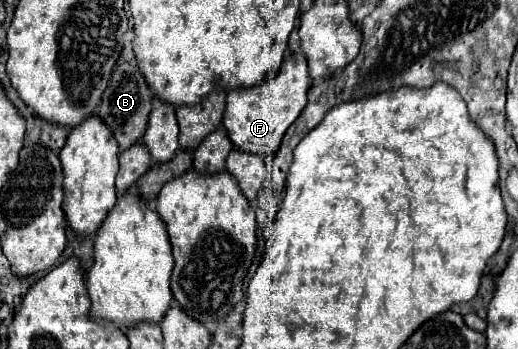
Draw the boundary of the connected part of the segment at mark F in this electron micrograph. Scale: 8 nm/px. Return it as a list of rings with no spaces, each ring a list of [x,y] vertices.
[[[291,55],[281,65],[279,73],[273,79],[263,81],[261,85],[249,89],[229,89],[223,127],[227,129],[233,147],[237,151],[255,153],[261,157],[275,157],[285,131],[307,105],[307,91],[309,91],[309,71],[303,55]]]

